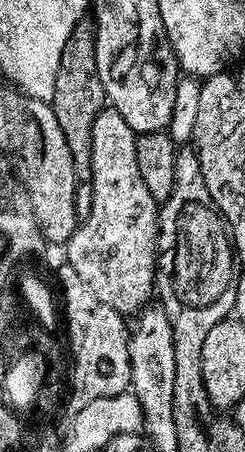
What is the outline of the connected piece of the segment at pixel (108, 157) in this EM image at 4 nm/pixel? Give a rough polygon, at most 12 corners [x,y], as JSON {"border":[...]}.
{"border":[[104,108],[66,265],[124,316],[152,297],[160,203]]}

